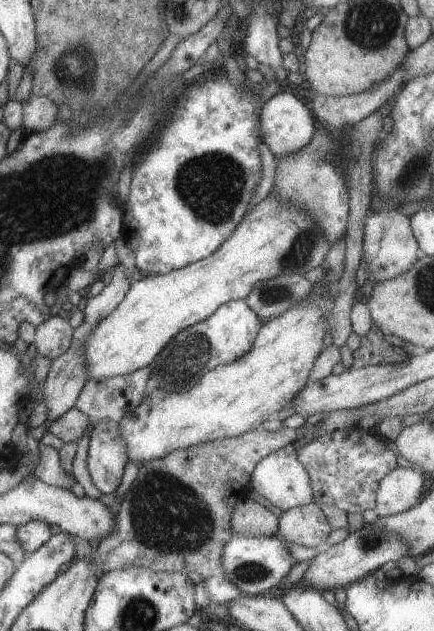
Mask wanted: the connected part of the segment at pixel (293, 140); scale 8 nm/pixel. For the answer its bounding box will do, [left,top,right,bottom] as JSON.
[258,91,317,156]

